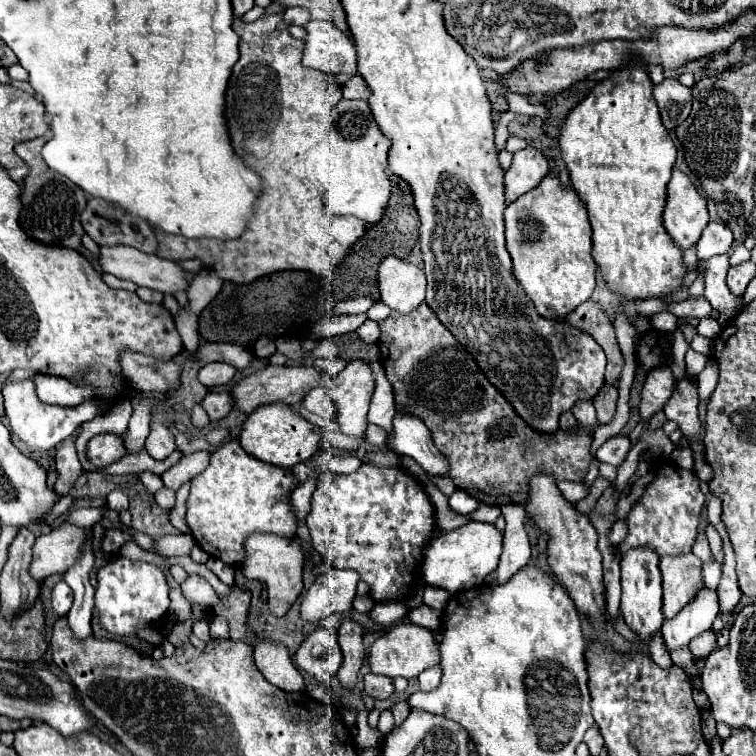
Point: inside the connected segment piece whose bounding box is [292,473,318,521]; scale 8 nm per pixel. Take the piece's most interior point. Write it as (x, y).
(302, 494)

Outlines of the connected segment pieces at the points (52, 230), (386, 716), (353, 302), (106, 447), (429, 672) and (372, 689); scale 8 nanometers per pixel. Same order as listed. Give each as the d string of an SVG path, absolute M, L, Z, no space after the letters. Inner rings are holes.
M38 137L32 141L24 141L18 143L14 147L16 155L28 165L28 175L24 177L22 183L22 193L20 193L20 201L22 201L22 211L20 211L20 227L26 231L26 235L30 239L36 239L44 245L54 245L54 247L68 247L74 251L82 251L82 235L84 229L80 225L80 215L82 209L86 207L86 193L74 185L72 181L68 181L66 177L50 171L46 167L46 163L42 161L40 149L46 143L46 137Z
M386 709L386 711L382 711L382 713L380 713L378 731L380 731L382 735L386 735L392 727L394 727L394 715L392 715L392 711L390 711L390 709Z
M358 297L341 301L332 307L332 315L366 313L366 309L369 309L373 304L373 300L369 297Z
M96 435L88 441L88 449L86 449L86 459L94 465L94 467L108 467L110 463L118 461L120 457L124 457L124 443L118 435Z
M438 665L426 669L426 671L418 677L420 689L422 689L422 691L432 691L432 689L436 689L436 687L440 685L440 675L442 675L442 671L440 671Z
M368 673L364 675L364 693L370 695L372 699L388 699L392 695L392 679L384 675L374 675Z

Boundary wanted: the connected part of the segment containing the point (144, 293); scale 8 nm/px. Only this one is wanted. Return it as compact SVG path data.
M138 289L136 291L136 295L142 299L142 301L146 301L146 303L162 303L162 299L164 299L164 295L160 293L160 291L150 291L150 289Z

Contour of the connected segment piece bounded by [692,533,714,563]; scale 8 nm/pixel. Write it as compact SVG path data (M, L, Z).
M704 533L698 535L696 545L692 547L692 553L694 553L700 561L704 561L704 563L712 563L712 561L714 561L714 559L712 559L712 553L710 553L710 547L708 547L708 539L706 539Z

